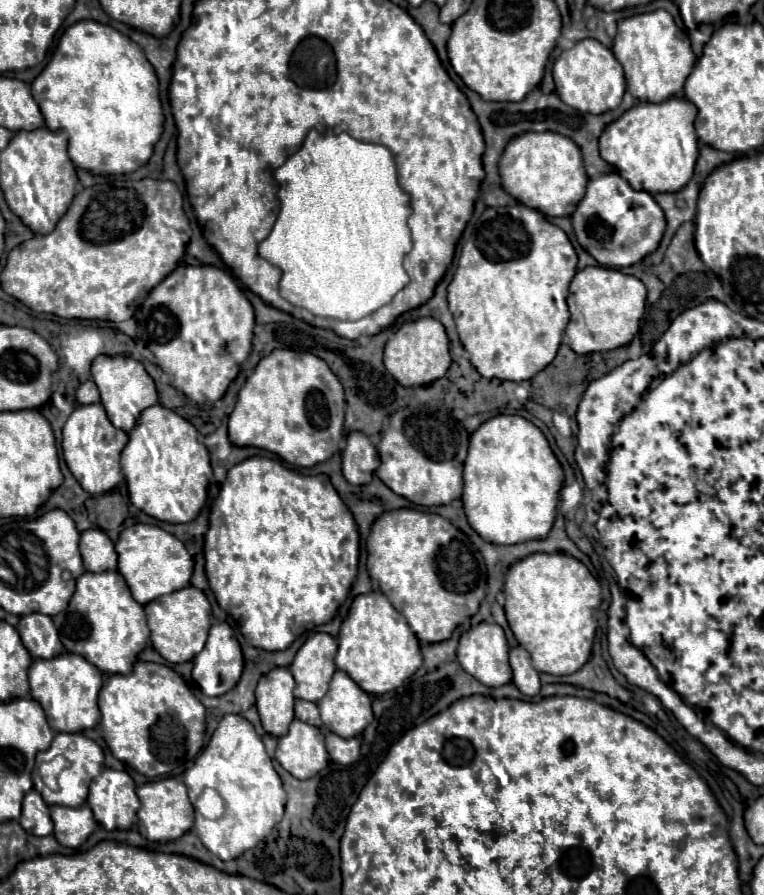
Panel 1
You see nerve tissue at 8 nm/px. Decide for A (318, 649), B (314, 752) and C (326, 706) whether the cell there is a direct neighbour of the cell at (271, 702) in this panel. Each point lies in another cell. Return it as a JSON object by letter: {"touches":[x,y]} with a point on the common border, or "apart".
{"A":{"touches":[294,680]},"B":{"touches":[287,730]},"C":"apart"}

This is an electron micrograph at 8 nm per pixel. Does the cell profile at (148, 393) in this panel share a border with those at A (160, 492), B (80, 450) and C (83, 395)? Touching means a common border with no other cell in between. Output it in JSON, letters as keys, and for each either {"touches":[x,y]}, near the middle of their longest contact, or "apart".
{"A":{"touches":[140,413]},"B":{"touches":[110,421]},"C":{"touches":[97,389]}}

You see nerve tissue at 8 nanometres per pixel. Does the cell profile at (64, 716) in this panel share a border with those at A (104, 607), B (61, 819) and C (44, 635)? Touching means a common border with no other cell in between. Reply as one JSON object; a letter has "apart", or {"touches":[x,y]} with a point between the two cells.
{"A":{"touches":[87,661]},"B":"apart","C":{"touches":[49,658]}}

